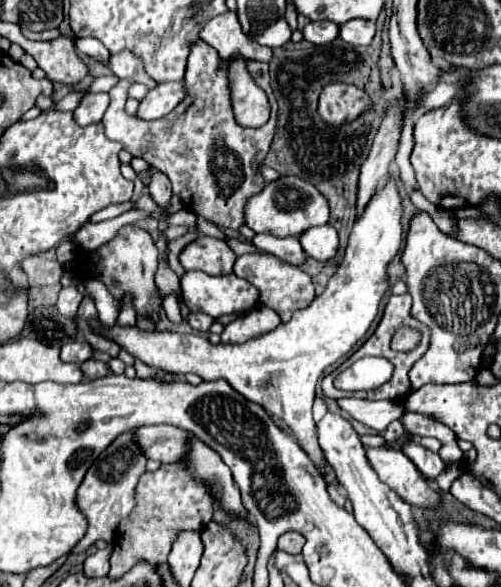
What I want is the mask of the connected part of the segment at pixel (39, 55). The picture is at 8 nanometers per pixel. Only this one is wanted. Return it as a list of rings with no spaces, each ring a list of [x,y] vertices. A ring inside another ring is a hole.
[[[21,36],[19,46],[37,60],[38,67],[47,74],[49,80],[75,84],[87,74],[87,66],[75,54],[75,44],[67,36],[59,36],[51,42],[33,42]]]

